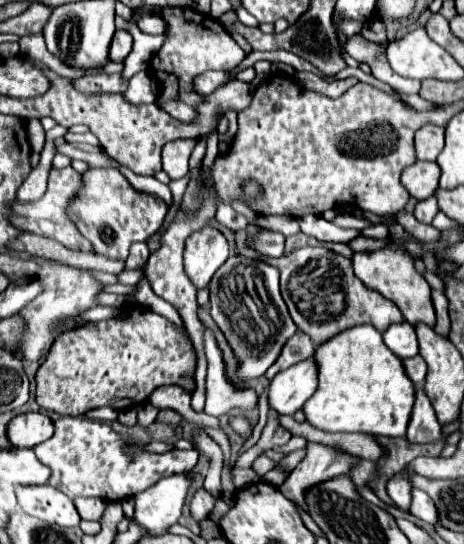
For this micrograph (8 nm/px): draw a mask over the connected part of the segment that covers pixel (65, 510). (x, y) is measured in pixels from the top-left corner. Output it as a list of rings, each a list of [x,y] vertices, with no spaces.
[[[20,486],[16,488],[18,504],[22,510],[34,518],[58,526],[78,526],[80,514],[64,492],[52,486]]]

